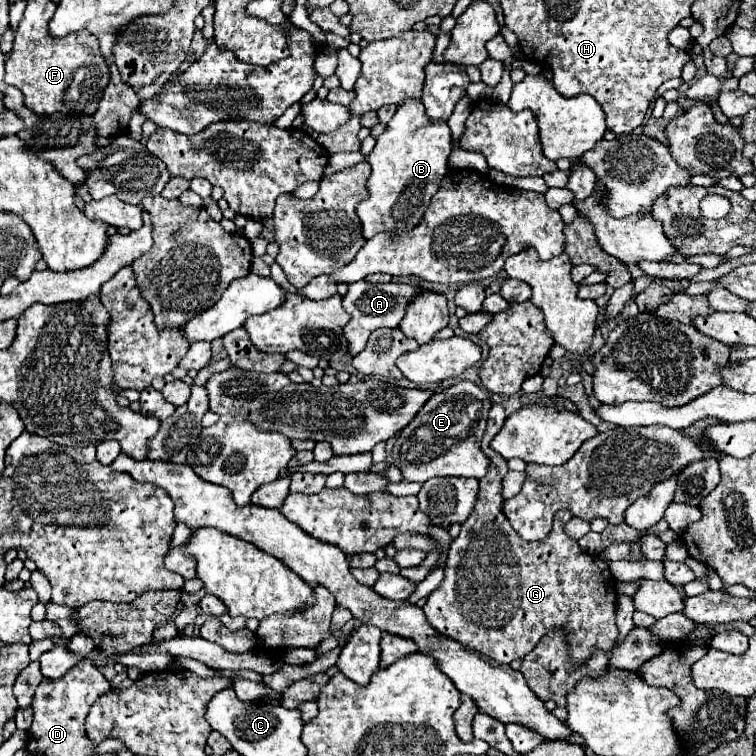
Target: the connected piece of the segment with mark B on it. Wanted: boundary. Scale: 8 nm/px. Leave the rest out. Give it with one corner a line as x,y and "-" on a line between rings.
409,100
397,108
387,130
377,138
373,152
367,156
367,162
371,164
371,176
367,180
369,198
357,204
365,240
379,232
391,232
397,238
401,232
407,232
421,222
433,194
439,190
439,182
447,176
449,152
449,126
425,118
421,100

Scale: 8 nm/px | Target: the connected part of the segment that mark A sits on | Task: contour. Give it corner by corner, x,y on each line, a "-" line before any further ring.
353,282
349,284
349,292
343,298
343,308
351,314
349,324
345,326
345,338
349,340
349,354
355,356
361,352
367,344
367,338
373,330
387,326
387,328
397,328
399,322
405,316
405,308
409,302
413,302
423,290
419,286
411,284
399,284
399,282
389,282
389,284
369,284
369,282

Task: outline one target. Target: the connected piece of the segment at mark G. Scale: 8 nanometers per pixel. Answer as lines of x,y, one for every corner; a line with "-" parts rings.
495,402
489,412
487,430
481,440
481,446
491,460
489,474
479,480
479,494
477,494
475,508
471,510
469,518
461,524
461,534
451,542
449,556
445,562
445,580
441,582
437,590
433,590
427,596
427,604
423,606
423,612
429,624
437,626
441,634
493,658
499,664
509,664
515,658
523,658
537,646
541,636
553,628
567,630
573,662
585,662
593,646
599,646
607,652
617,642
617,636
619,636
617,626
615,626
617,586
609,572
607,562
603,562
599,556
593,558
593,554
583,552
577,540
565,534
563,526
571,518
567,510
565,512
561,510
555,514
553,528
549,536
543,540
527,542
527,540
521,540
519,534
513,530
507,516
503,514
505,500
501,498
501,482
509,468
507,468
507,462
489,446
497,430
503,426
505,418
507,418
505,406

